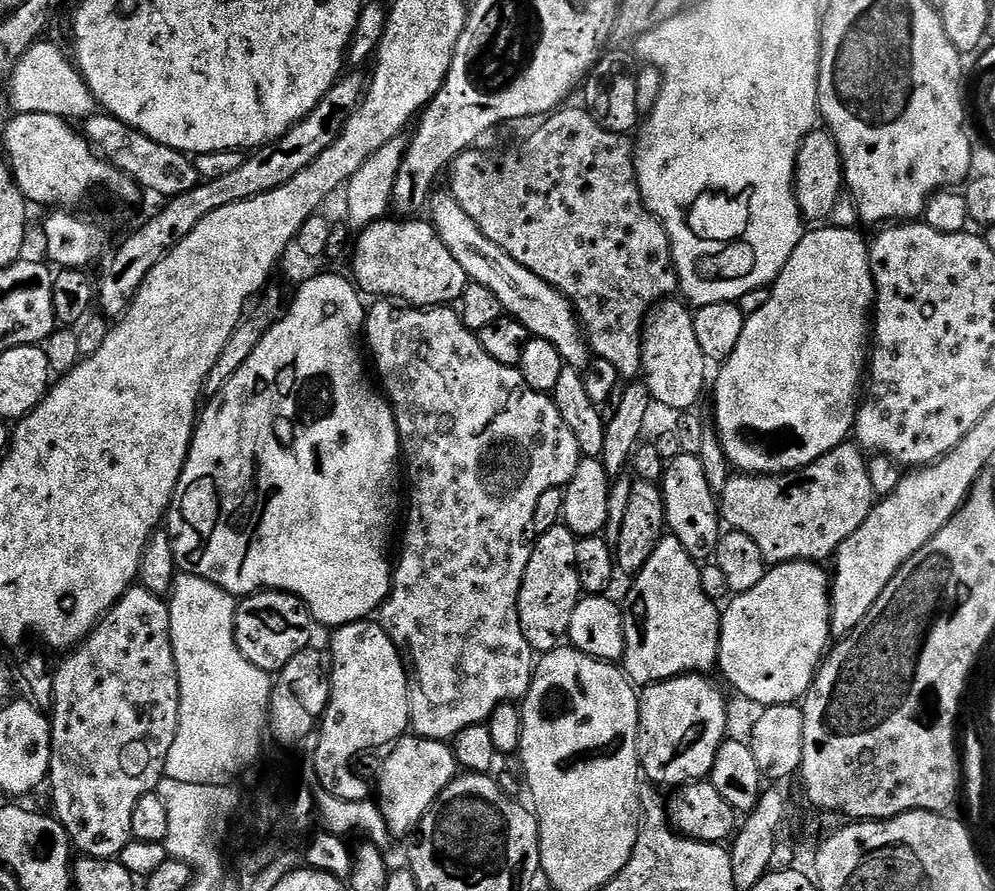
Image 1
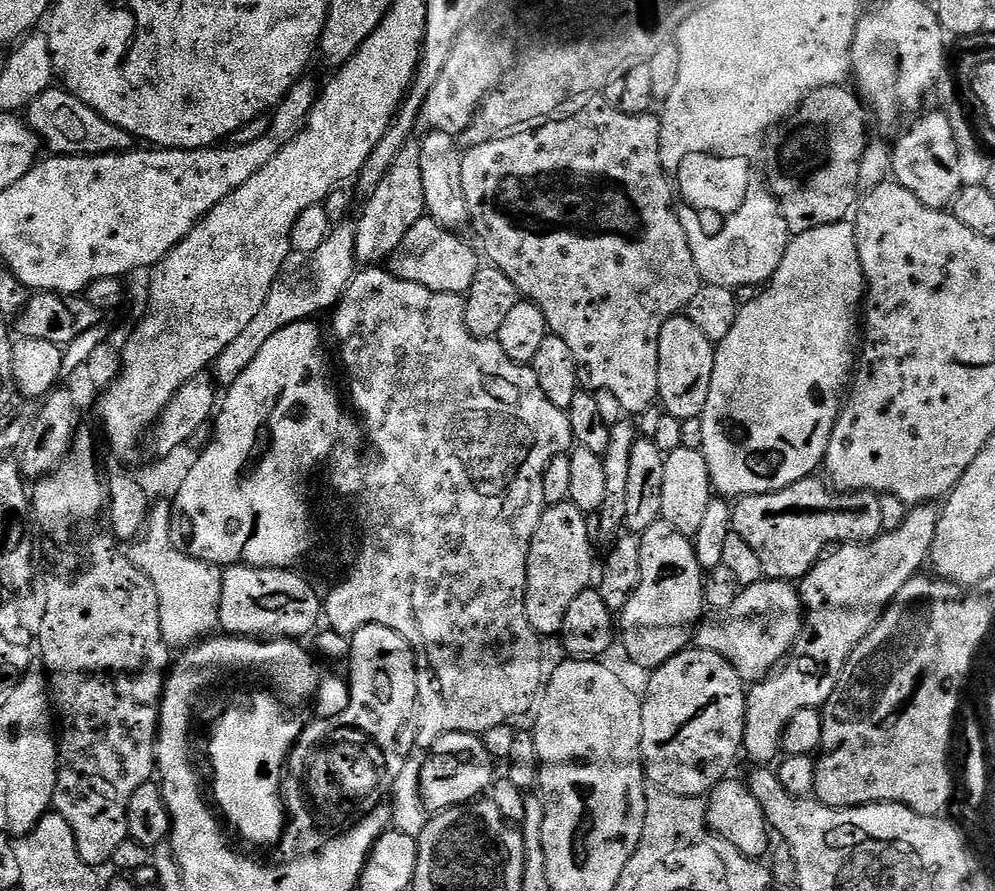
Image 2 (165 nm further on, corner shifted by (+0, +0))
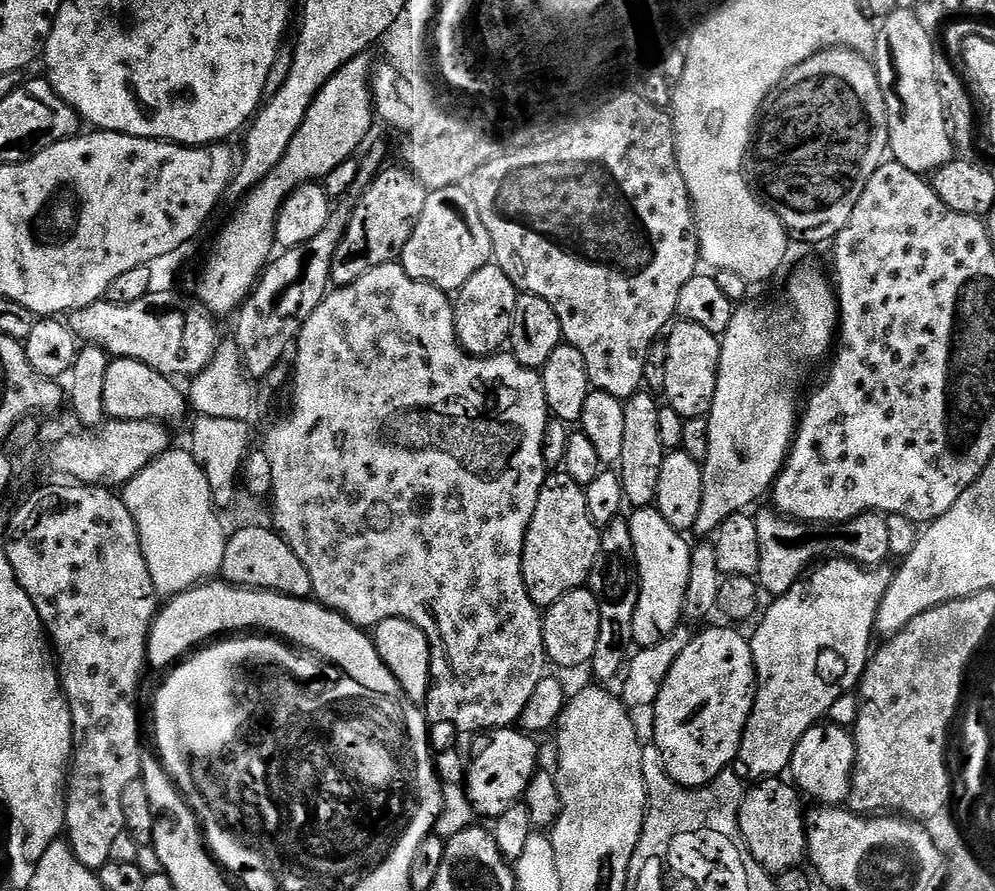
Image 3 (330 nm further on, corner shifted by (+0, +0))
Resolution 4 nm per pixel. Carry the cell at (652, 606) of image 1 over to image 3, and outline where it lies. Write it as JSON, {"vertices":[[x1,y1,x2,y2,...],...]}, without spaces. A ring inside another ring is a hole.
{"vertices":[[654,506,635,509,628,520,630,538,633,539,634,563,640,575,640,586,637,591,637,604,634,606,632,644,640,648,649,648,662,638,669,636,675,628,681,627,686,602,686,582,690,582,690,558,693,545,687,544,685,533,679,532]]}

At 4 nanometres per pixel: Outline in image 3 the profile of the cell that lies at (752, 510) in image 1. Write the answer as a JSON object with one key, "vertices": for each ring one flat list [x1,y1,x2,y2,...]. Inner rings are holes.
{"vertices":[[775,510,755,513,754,519,758,528,760,551,758,584,772,598,786,594,790,586,794,586,805,575,809,565,821,558,852,560,866,568,879,568,887,565,890,560,886,515,879,512,863,512,844,524,810,524,803,520,789,520]]}

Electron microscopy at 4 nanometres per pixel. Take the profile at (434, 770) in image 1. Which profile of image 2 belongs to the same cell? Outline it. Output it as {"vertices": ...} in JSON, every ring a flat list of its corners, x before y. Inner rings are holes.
{"vertices":[[475,732,442,734,431,745,432,757,425,759,421,772,420,792,424,805,433,813,444,812,455,804,471,804,481,799,497,779,497,761]]}

